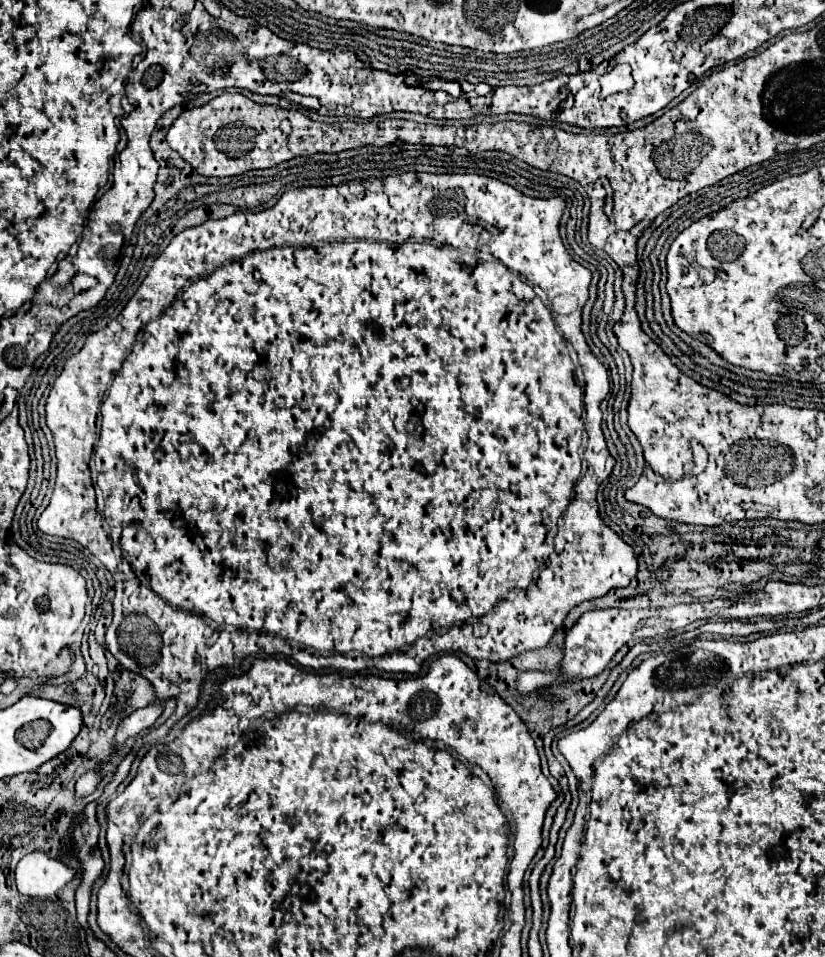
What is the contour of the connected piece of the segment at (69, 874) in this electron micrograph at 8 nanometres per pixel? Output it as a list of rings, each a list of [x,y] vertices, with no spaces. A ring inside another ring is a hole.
[[[32,852],[17,864],[15,882],[18,890],[30,898],[48,899],[64,888],[76,872],[62,862],[62,858],[52,858],[46,852]]]

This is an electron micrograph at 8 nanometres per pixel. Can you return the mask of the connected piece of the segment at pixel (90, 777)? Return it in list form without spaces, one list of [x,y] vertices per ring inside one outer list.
[[[88,770],[84,776],[80,776],[76,780],[76,798],[86,798],[86,796],[94,794],[100,780],[102,780],[100,770]]]

